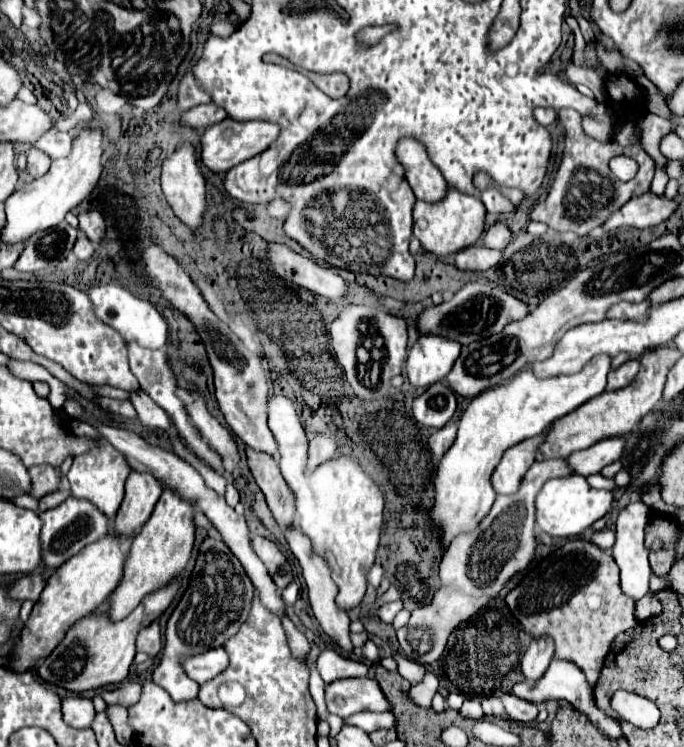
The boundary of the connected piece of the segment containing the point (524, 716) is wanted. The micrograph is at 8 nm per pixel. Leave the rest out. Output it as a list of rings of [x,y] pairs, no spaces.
[[[503,694],[501,702],[505,708],[505,718],[509,718],[509,720],[527,724],[527,722],[533,722],[537,718],[537,706],[517,698],[515,694]]]

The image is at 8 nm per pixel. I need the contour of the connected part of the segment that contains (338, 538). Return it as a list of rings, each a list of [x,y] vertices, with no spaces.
[[[269,396],[269,430],[279,444],[279,468],[295,496],[297,524],[311,540],[313,552],[331,568],[331,580],[337,584],[337,604],[343,610],[355,608],[365,594],[365,570],[377,560],[379,534],[383,526],[385,500],[377,484],[351,454],[341,454],[307,472],[307,436],[299,422],[293,402],[287,396]]]

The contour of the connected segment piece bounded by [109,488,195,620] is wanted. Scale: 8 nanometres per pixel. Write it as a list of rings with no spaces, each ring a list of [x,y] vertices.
[[[165,488],[159,502],[155,504],[153,514],[149,520],[143,524],[139,534],[135,536],[129,558],[125,564],[125,574],[121,580],[121,586],[117,592],[111,594],[109,598],[109,616],[115,620],[125,618],[137,602],[141,602],[143,594],[153,592],[161,588],[161,584],[173,580],[181,570],[187,566],[191,558],[191,550],[195,544],[195,524],[193,524],[193,514],[195,514],[195,504],[181,498],[177,492],[171,488]]]

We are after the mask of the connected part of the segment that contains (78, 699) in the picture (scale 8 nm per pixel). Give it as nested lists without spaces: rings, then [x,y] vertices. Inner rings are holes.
[[[65,692],[63,694],[63,718],[73,728],[89,728],[93,722],[95,710],[93,702],[81,694]]]

